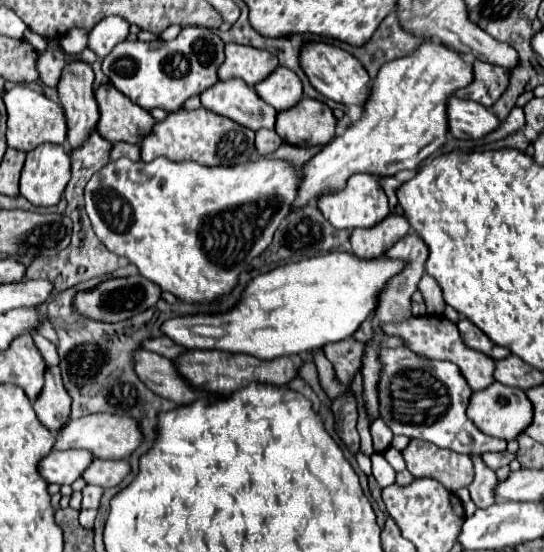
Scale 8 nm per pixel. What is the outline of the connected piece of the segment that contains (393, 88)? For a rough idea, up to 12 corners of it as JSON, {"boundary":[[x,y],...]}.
{"boundary":[[442,43],[382,65],[356,125],[302,167],[294,209],[354,173],[418,169],[472,65]]}

